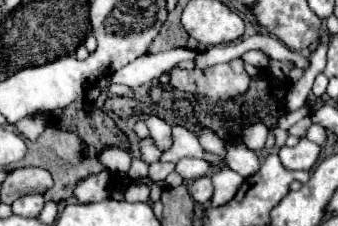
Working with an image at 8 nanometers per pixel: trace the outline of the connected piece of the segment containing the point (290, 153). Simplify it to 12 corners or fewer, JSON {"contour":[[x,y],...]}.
{"contour":[[300,140],[278,152],[286,170],[310,170],[320,146]]}

